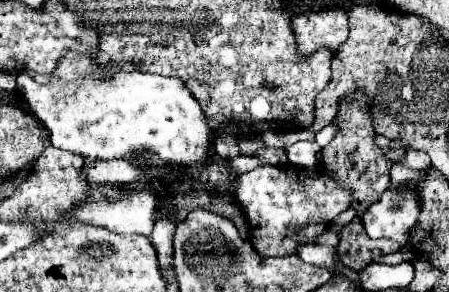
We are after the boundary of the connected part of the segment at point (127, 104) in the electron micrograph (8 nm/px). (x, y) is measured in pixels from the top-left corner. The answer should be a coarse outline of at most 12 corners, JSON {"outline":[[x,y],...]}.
{"outline":[[67,52],[17,78],[57,148],[159,152],[209,188],[237,174],[177,78]]}

